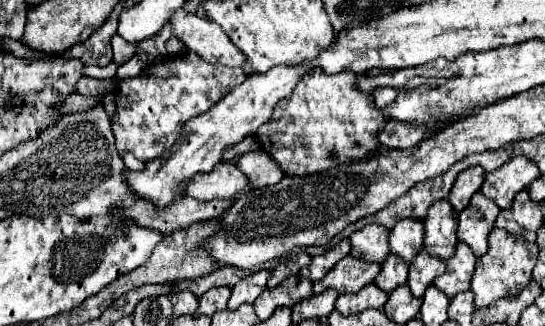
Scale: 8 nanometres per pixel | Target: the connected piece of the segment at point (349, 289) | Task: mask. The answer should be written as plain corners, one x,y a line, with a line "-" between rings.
346,255
342,261
326,273
324,279
314,283
314,293
322,293
324,289
336,289
338,293
358,293
364,285
372,283
374,277
380,273
380,265
364,259
356,259

